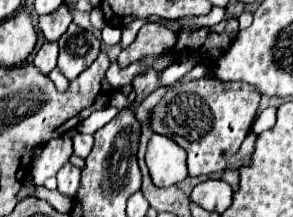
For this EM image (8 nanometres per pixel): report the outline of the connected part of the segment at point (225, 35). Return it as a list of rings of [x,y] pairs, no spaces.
[[[238,17],[224,19],[214,27],[198,27],[194,31],[182,29],[178,33],[176,45],[164,55],[170,55],[176,61],[192,61],[194,65],[202,63],[208,69],[206,79],[216,79],[212,75],[214,65],[226,53],[236,33],[238,33]]]

